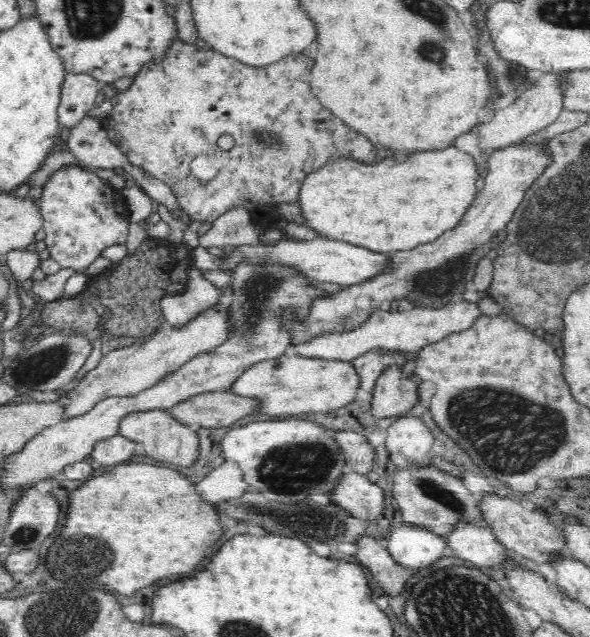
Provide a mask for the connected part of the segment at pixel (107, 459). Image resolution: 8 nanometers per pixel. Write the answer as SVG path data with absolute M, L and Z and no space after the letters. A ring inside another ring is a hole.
M120 433L94 445L92 457L100 465L117 465L129 461L129 457L141 451L140 446Z

